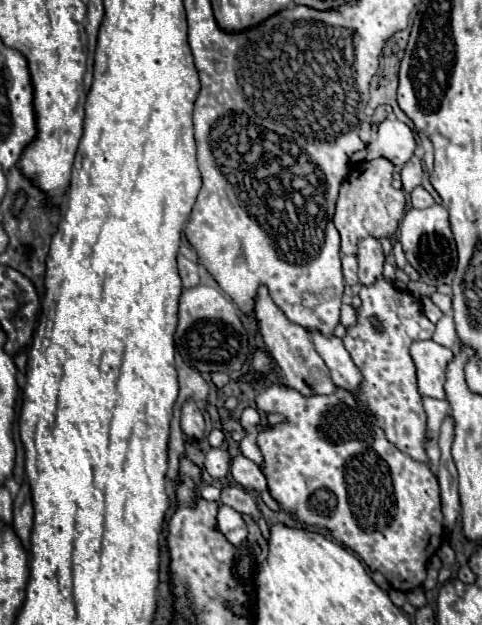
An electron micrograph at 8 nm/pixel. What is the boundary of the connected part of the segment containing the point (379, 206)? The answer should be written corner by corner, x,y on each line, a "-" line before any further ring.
377,157
375,161
363,161
353,165
349,177
343,181
339,189
337,209
333,215
333,223
341,235
341,253
355,255
357,241
361,237
391,237
405,211
405,193
391,187
393,181
393,165
385,157

